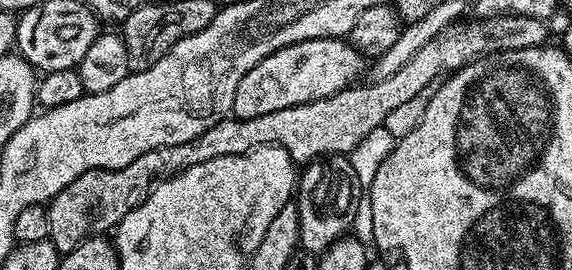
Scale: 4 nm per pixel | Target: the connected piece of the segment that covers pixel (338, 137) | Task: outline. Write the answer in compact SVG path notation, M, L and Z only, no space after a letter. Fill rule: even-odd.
M499 16L484 20L475 18L471 22L464 28L452 26L437 34L433 42L417 50L417 54L413 54L413 58L409 58L409 62L405 62L405 66L401 66L401 70L389 78L371 80L367 84L359 82L329 98L310 100L308 104L289 106L285 110L273 110L273 114L260 114L258 118L228 118L209 126L205 134L189 142L149 150L149 154L133 158L129 166L121 166L117 170L89 170L81 174L81 178L69 182L69 186L65 186L65 190L61 190L61 194L54 196L46 205L49 239L59 253L66 254L96 231L95 223L98 220L98 231L110 233L118 228L129 210L136 208L149 195L155 185L189 170L189 166L209 162L209 158L245 154L266 144L281 146L299 166L310 164L322 156L347 156L355 149L357 142L365 138L365 134L383 126L391 111L397 110L397 106L405 106L409 98L417 98L421 90L432 87L440 78L446 78L458 68L493 52L538 48L548 43L548 25L537 18Z

